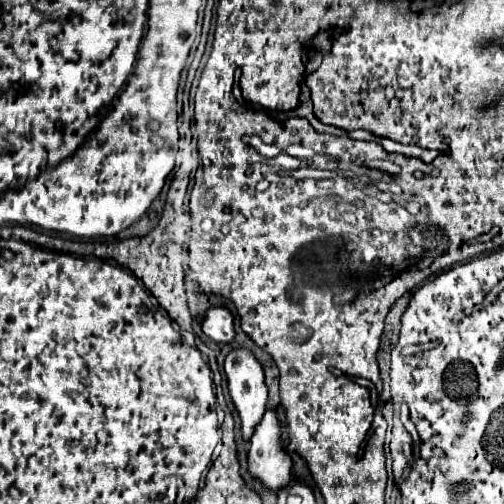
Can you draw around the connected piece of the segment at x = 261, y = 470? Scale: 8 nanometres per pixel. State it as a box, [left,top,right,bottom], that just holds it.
[249,409,291,491]

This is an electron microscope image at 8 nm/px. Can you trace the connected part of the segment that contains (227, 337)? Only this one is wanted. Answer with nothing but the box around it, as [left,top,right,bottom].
[201,305,235,343]

